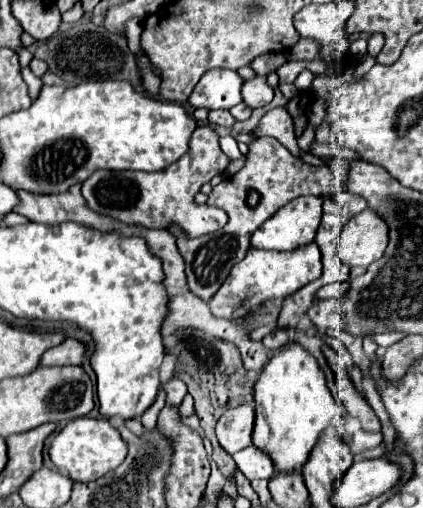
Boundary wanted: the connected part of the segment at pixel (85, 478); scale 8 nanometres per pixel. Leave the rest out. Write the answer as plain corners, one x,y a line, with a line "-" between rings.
77,418
67,422
63,430
51,442
49,458
57,466
59,472
69,476
73,482
91,482
107,472
115,470
127,456
127,446
121,440
119,432
107,420
93,420
93,418

